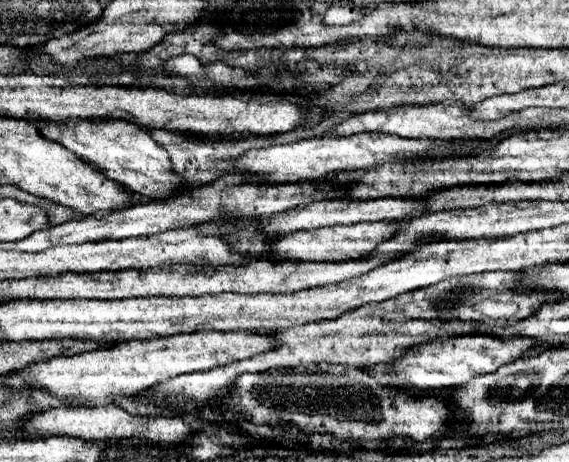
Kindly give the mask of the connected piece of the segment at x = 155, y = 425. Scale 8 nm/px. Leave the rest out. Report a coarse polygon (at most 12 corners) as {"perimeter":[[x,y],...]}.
{"perimeter":[[52,408],[30,416],[20,438],[146,438],[192,434],[180,416],[104,408]]}

